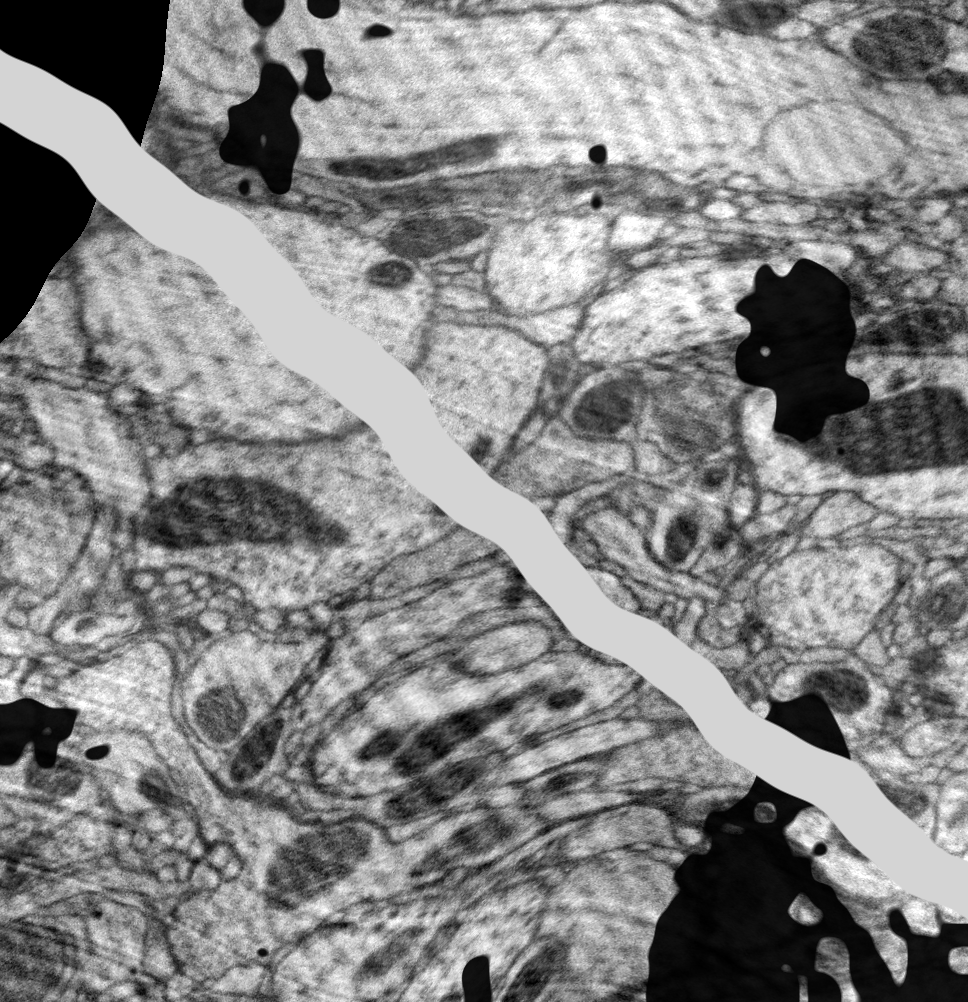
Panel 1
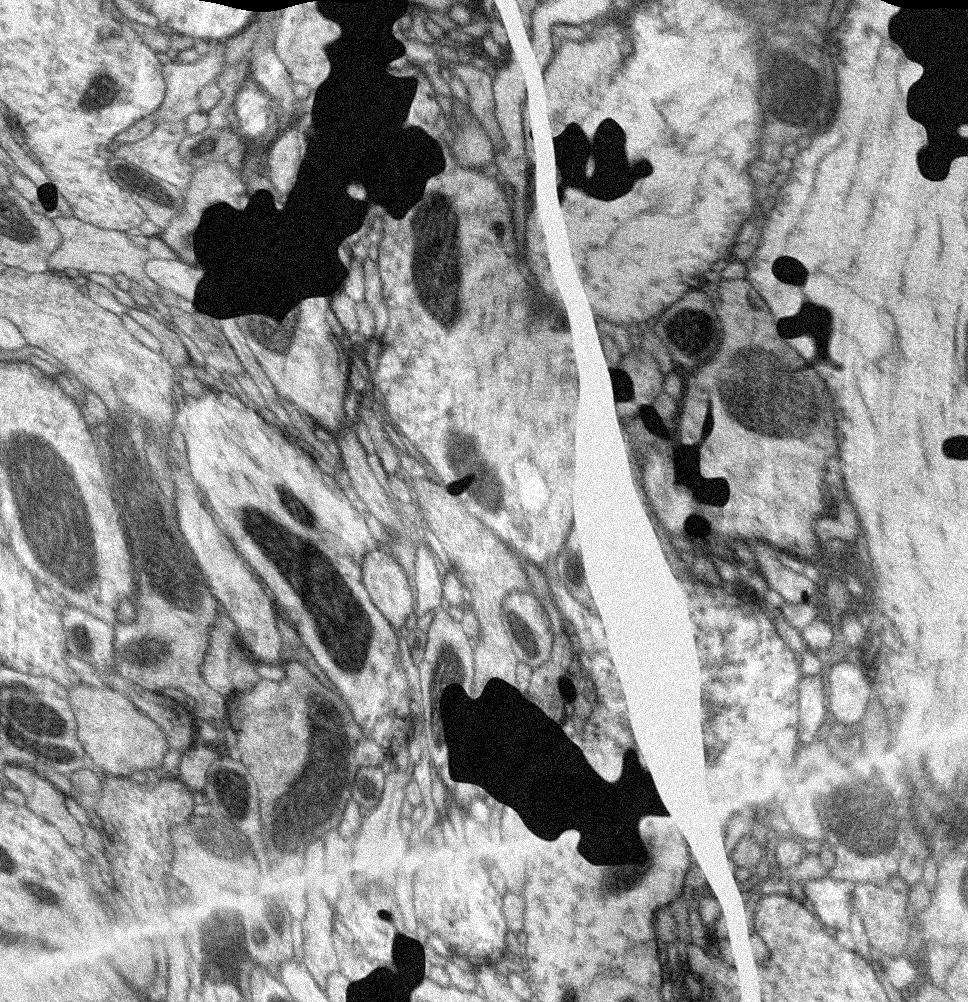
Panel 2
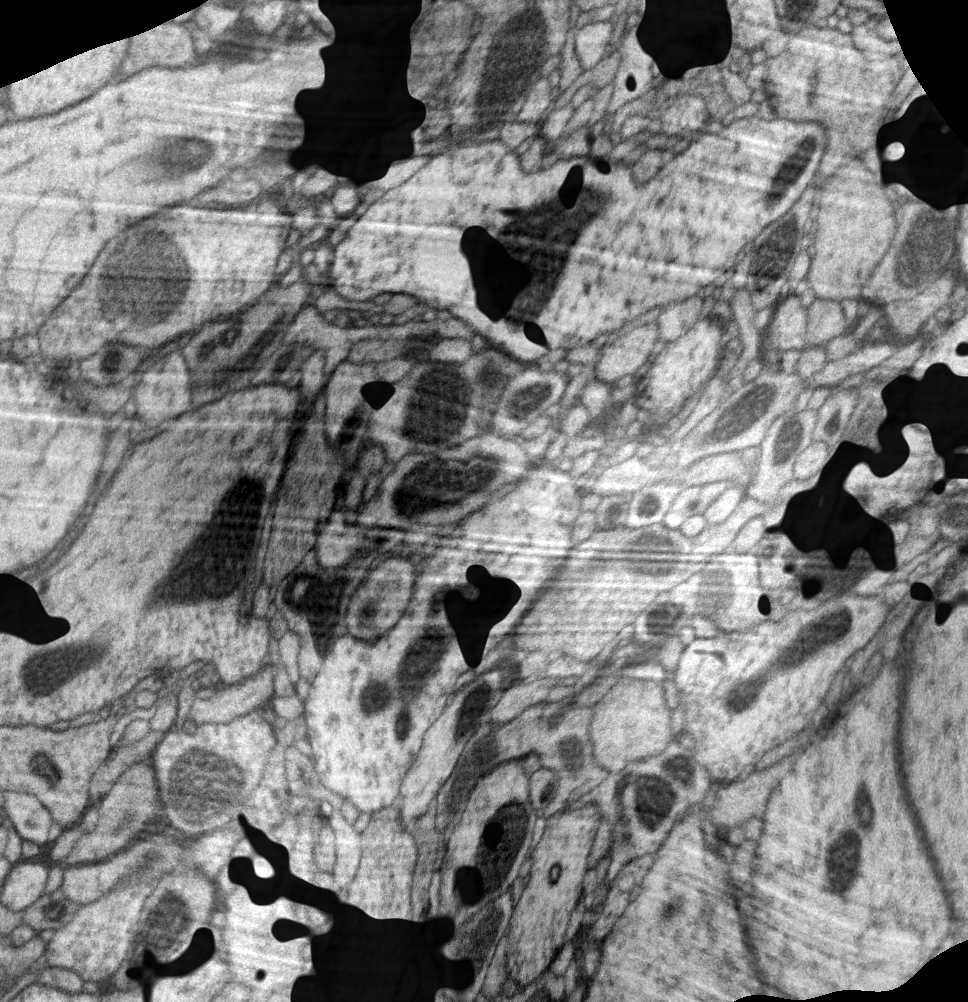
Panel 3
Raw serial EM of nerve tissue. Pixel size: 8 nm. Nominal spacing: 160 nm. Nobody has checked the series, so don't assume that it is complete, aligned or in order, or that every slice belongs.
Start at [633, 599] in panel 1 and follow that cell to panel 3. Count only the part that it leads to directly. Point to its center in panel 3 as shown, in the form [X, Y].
[334, 543]

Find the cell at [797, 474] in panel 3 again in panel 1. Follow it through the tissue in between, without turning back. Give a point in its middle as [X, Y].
[924, 739]

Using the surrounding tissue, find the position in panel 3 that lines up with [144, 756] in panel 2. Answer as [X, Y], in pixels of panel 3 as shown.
[665, 698]

